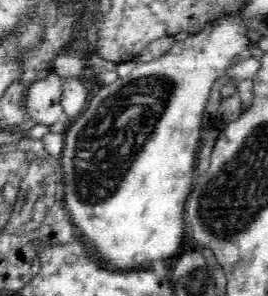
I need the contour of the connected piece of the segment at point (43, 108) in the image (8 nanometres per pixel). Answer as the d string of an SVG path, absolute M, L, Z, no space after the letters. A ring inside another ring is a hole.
M49 72L49 76L45 80L35 82L29 90L27 90L27 112L33 120L37 120L39 124L47 124L53 126L63 114L65 108L61 106L61 94L63 94L63 84L65 80L53 72Z

